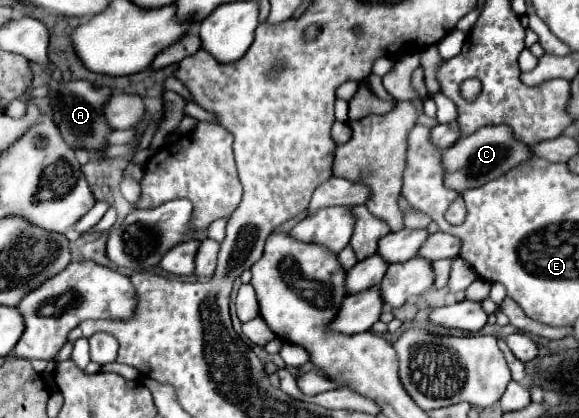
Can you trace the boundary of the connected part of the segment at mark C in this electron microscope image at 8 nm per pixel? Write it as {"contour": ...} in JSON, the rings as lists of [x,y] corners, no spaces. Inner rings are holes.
{"contour":[[[506,125],[504,127],[480,127],[476,133],[468,135],[468,137],[460,137],[452,147],[448,147],[444,151],[444,155],[442,155],[444,185],[452,187],[454,191],[466,191],[466,189],[480,187],[484,183],[500,177],[508,169],[516,167],[524,159],[528,159],[530,157],[528,149],[530,149],[528,145],[524,145],[512,137],[512,129]]]}

